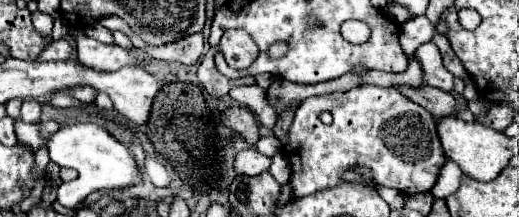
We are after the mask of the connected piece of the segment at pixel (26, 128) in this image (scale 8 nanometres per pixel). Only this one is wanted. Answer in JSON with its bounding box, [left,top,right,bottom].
[16,120,46,153]

